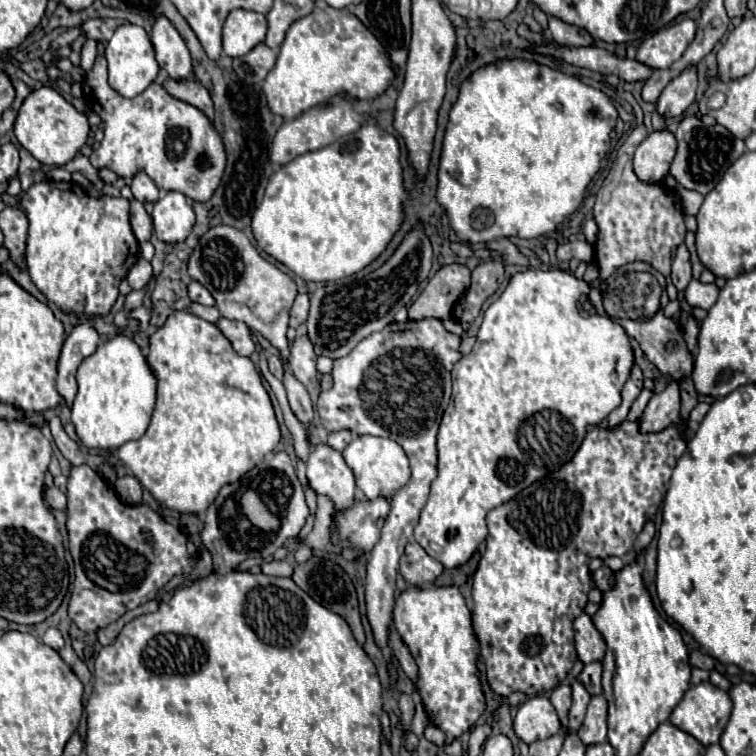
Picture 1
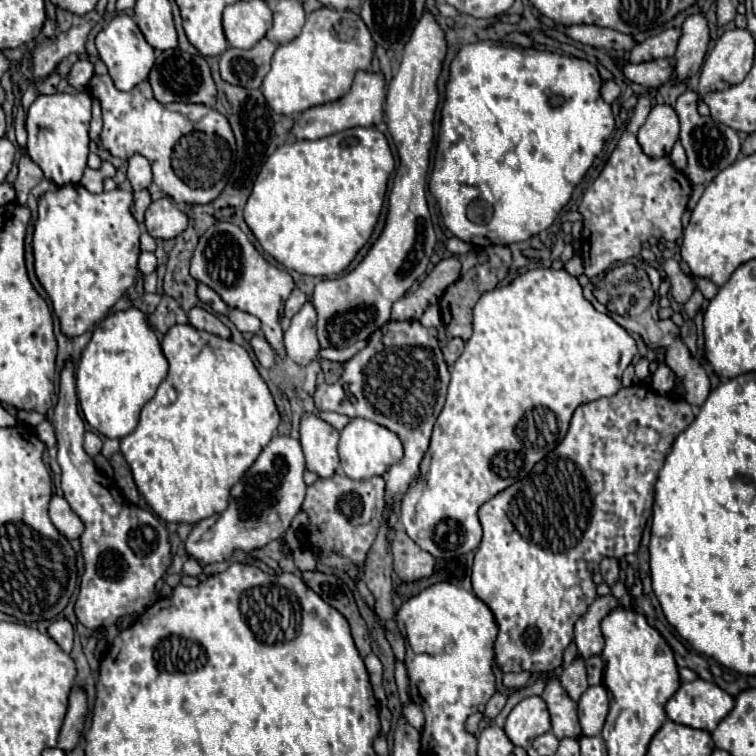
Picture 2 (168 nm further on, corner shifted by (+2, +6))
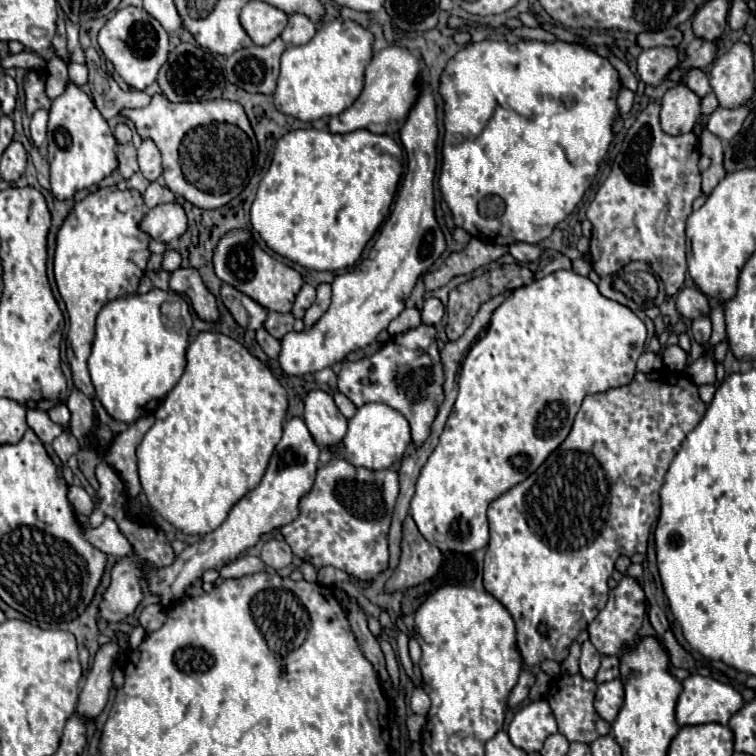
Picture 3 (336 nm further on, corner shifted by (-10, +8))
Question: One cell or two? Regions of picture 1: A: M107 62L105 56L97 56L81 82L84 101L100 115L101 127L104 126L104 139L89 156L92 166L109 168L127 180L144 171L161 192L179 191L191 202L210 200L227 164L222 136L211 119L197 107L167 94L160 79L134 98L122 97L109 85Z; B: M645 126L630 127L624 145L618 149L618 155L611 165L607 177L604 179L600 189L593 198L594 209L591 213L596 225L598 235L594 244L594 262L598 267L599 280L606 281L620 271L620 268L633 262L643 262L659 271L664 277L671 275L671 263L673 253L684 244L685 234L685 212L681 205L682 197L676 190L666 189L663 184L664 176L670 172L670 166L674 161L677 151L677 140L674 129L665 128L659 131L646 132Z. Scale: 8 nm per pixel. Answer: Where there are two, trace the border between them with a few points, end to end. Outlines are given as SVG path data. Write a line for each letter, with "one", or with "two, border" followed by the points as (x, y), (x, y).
A: one
B: two, border (648, 134), (633, 152), (632, 167), (635, 174), (642, 180), (646, 182), (662, 182)

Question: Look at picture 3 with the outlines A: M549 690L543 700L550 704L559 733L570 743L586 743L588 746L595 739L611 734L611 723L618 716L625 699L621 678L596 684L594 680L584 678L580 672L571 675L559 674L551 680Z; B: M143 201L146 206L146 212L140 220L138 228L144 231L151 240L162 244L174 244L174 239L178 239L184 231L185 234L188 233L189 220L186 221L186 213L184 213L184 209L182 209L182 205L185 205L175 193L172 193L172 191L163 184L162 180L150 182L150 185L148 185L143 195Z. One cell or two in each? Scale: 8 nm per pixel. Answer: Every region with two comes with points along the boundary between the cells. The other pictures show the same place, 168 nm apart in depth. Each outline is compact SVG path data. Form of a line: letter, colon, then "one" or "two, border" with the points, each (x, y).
A: two, border (597, 684), (593, 707), (602, 718), (610, 723)
B: two, border (180, 201), (164, 202), (146, 209)

